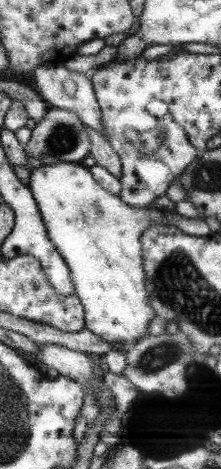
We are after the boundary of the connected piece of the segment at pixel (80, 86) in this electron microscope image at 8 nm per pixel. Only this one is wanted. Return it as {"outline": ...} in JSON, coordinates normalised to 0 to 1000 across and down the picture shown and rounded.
{"outline":[[[195,136],[154,149],[163,194],[226,228],[312,235],[344,243],[389,271],[471,286],[457,271],[452,228],[403,158],[312,149],[290,136]]]}

